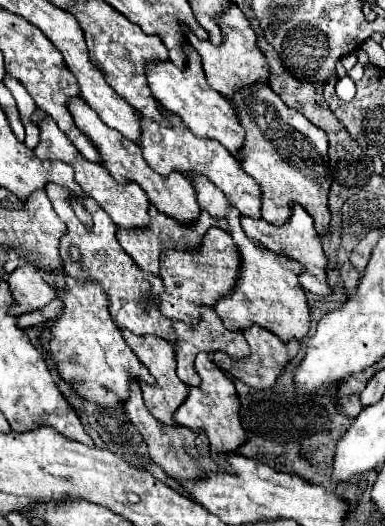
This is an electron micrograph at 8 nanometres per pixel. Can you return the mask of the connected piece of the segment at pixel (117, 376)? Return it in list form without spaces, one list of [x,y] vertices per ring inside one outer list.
[[[64,270],[62,278],[66,288],[54,288],[56,300],[62,302],[62,312],[48,320],[50,328],[44,332],[44,340],[50,344],[60,376],[70,382],[80,396],[98,402],[106,412],[118,412],[130,394],[130,378],[142,378],[148,384],[154,384],[154,378],[124,342],[118,326],[110,318],[106,294],[98,282],[72,278]]]

